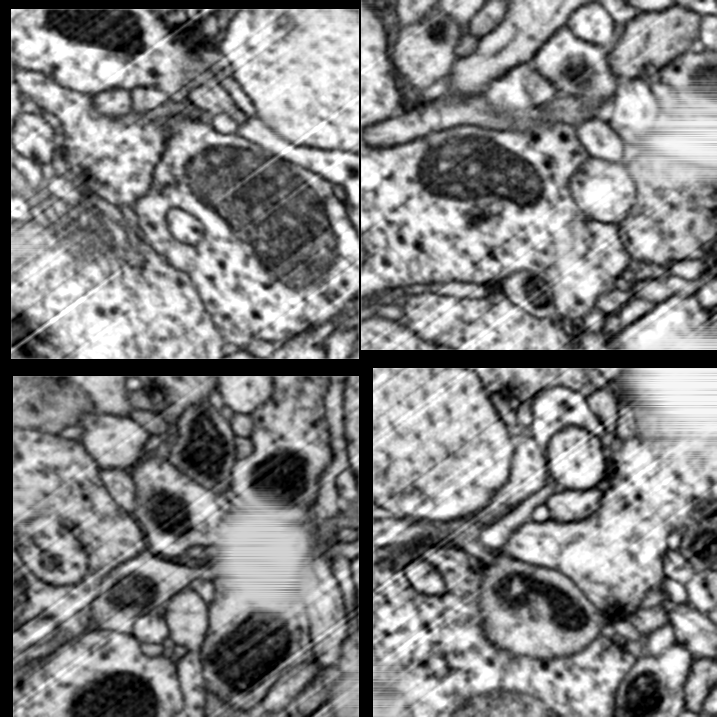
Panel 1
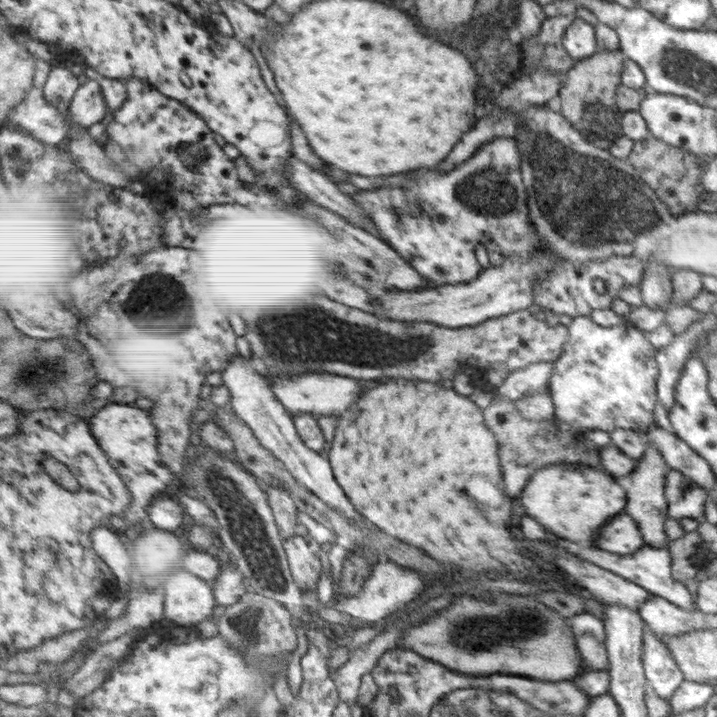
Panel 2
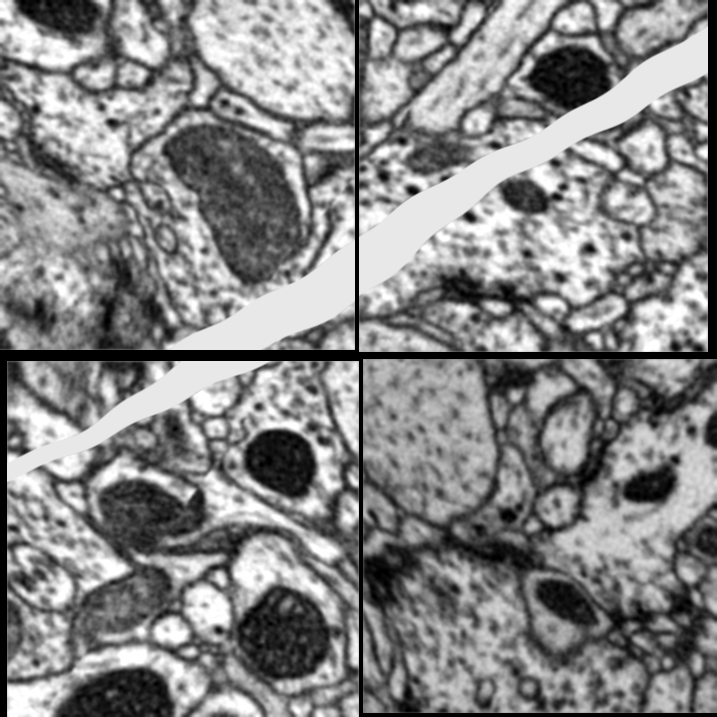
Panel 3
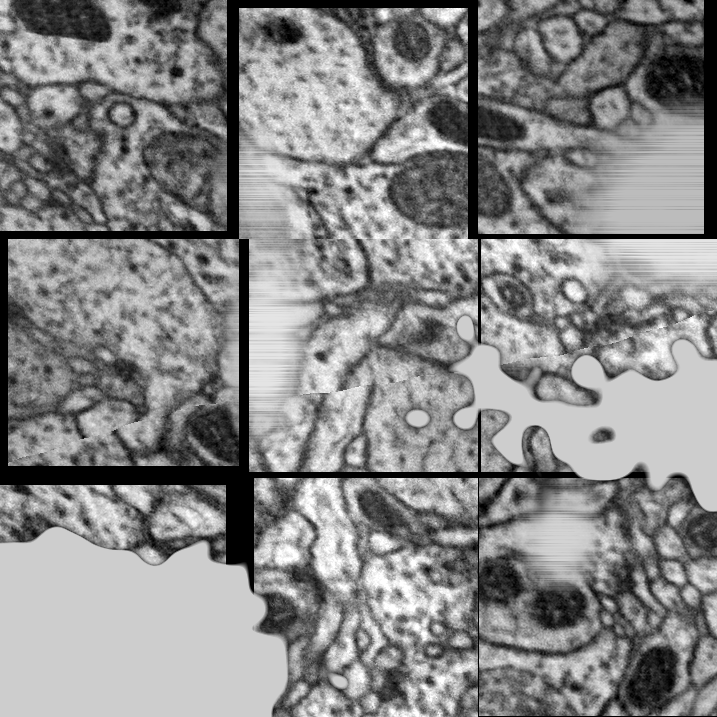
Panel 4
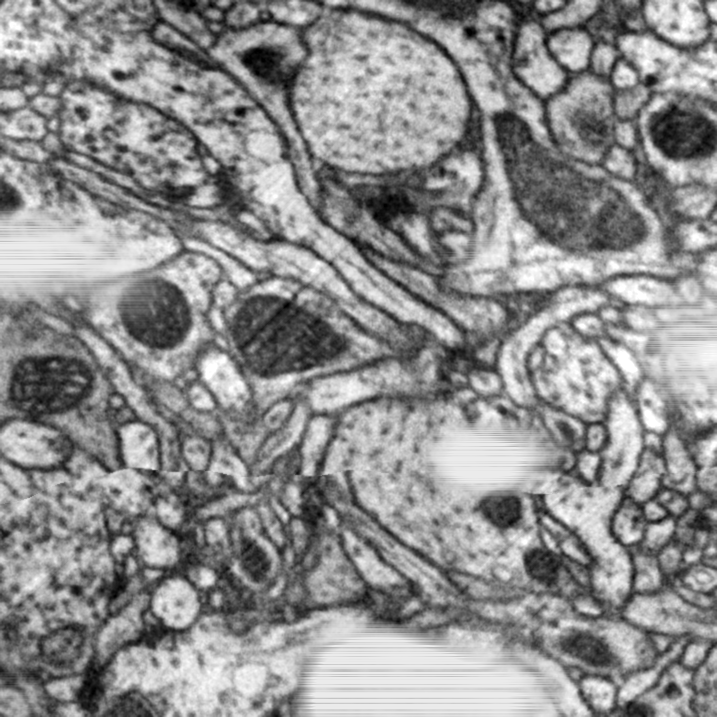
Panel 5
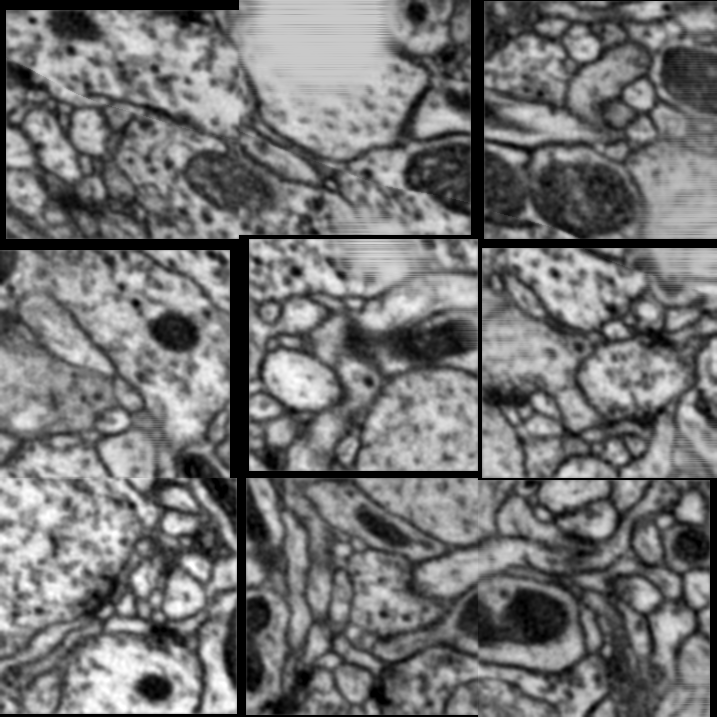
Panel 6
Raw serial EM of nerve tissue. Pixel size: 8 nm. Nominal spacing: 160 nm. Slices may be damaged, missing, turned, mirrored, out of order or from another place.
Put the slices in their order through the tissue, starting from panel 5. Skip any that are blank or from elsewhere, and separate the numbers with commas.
5, 2, 6, 4, 1, 3

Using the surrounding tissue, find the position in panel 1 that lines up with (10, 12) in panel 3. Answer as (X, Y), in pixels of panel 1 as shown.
(42, 22)

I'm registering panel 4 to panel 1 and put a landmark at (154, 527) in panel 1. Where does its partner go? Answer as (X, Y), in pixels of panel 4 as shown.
(143, 512)

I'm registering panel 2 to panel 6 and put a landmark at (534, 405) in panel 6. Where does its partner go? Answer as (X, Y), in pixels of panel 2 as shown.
(513, 398)

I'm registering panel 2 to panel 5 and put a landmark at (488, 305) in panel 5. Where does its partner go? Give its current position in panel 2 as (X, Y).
(514, 313)

